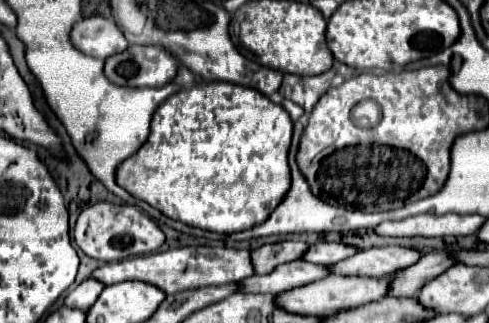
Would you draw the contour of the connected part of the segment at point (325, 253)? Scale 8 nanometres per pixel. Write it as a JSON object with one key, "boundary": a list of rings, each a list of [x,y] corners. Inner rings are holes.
{"boundary":[[[320,242],[320,244],[312,244],[308,248],[308,254],[304,254],[304,260],[314,262],[314,264],[332,266],[340,260],[354,256],[356,252],[358,252],[356,246],[348,246],[348,244],[340,244],[340,242]]]}

